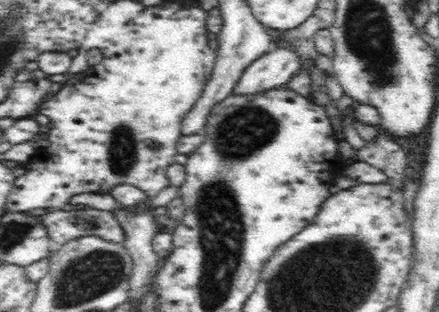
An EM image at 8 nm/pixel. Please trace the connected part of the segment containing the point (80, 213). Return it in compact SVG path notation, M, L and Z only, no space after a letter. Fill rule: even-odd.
M91 207L76 208L71 212L55 209L41 217L43 225L47 229L48 238L53 242L54 247L83 236L97 236L107 241L113 241L113 243L124 242L125 234L120 221L110 212Z

